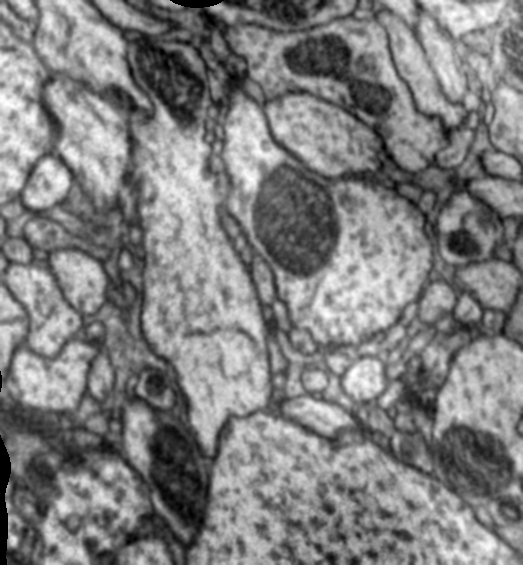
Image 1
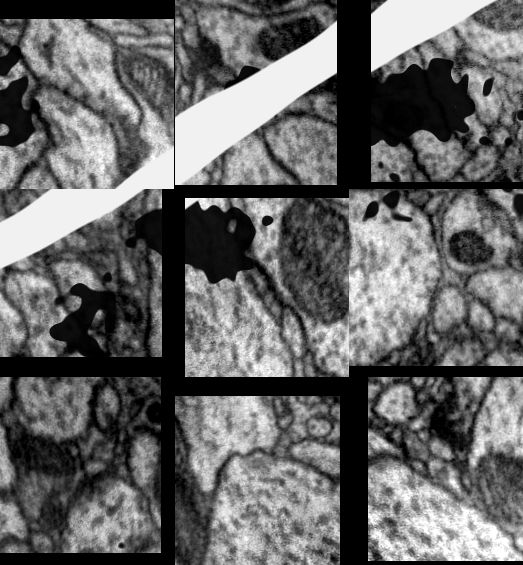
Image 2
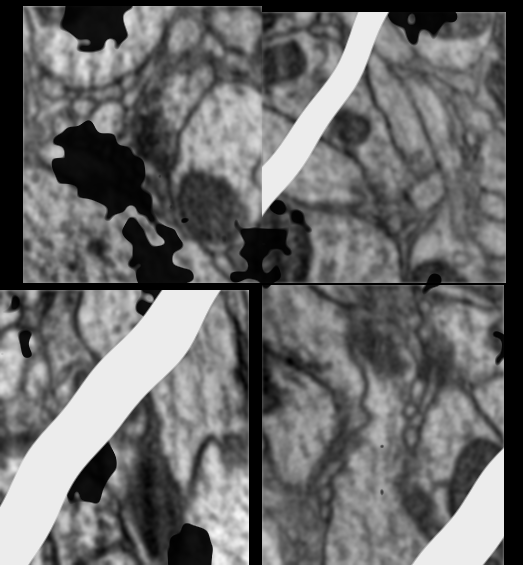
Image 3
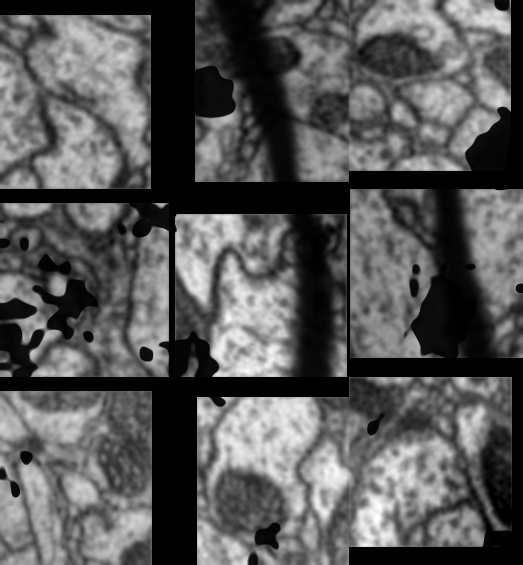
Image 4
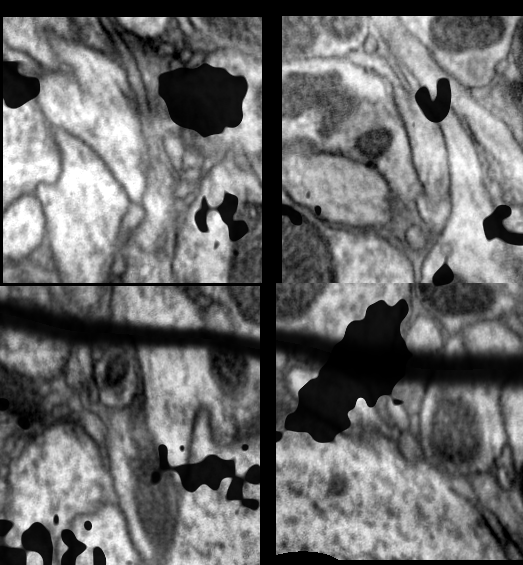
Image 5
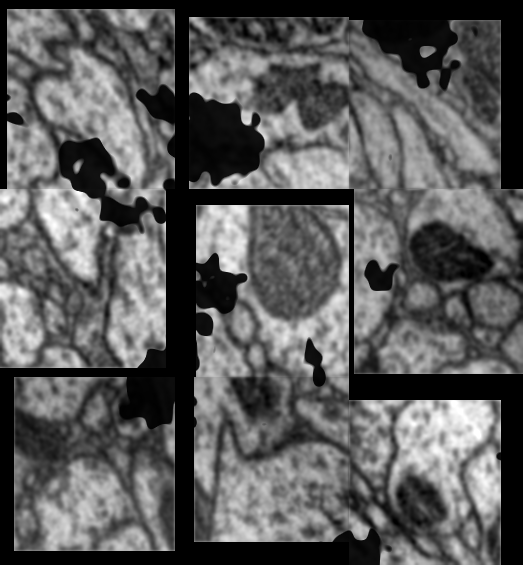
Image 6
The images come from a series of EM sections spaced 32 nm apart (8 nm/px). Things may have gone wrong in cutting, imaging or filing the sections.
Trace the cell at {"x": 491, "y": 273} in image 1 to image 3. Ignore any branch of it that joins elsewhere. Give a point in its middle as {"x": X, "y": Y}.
{"x": 243, "y": 29}

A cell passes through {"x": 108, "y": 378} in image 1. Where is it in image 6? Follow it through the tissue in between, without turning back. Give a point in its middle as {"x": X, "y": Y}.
{"x": 95, "y": 416}

